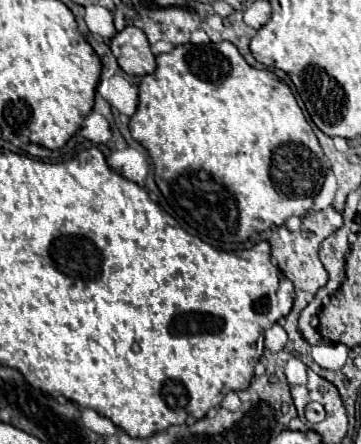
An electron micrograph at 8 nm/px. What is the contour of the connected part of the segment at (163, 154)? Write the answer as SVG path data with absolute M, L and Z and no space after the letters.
M229 41L207 43L207 45L185 43L185 45L173 47L171 53L157 55L155 59L157 59L157 69L141 79L139 105L137 105L135 115L129 121L129 129L131 129L133 139L139 141L149 151L149 157L153 159L153 167L157 171L155 173L155 183L161 189L167 203L171 205L171 209L199 235L219 239L219 241L231 241L231 243L241 243L241 241L249 239L251 233L261 233L261 231L267 231L273 225L283 225L293 215L303 217L311 209L313 199L323 185L329 163L327 163L327 157L323 155L323 151L319 147L319 141L317 141L311 125L305 121L303 111L299 109L289 85L283 83L273 71L251 67L241 57L237 47Z

